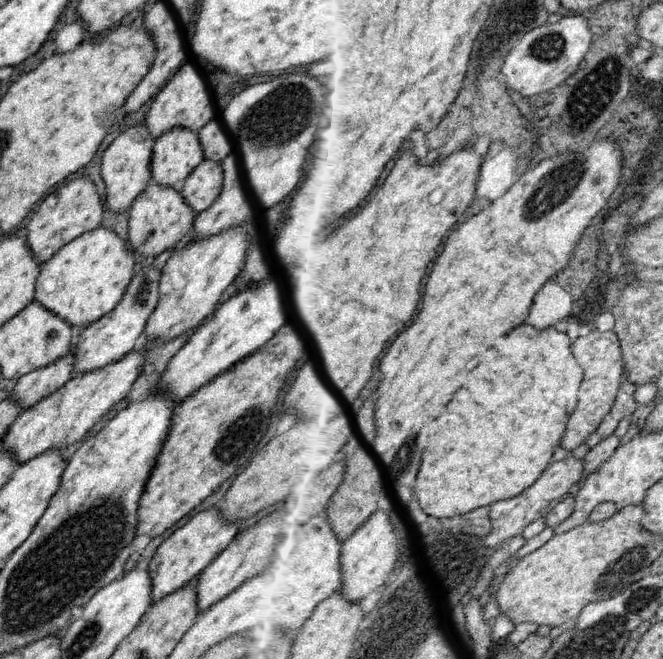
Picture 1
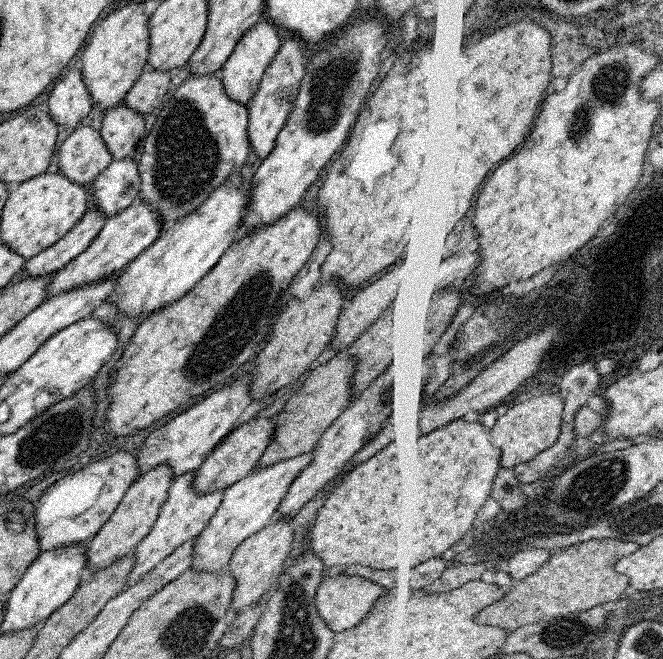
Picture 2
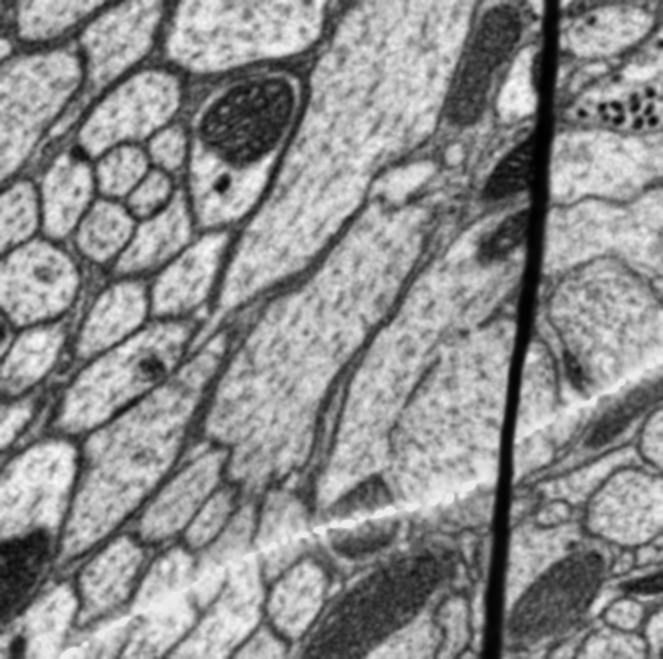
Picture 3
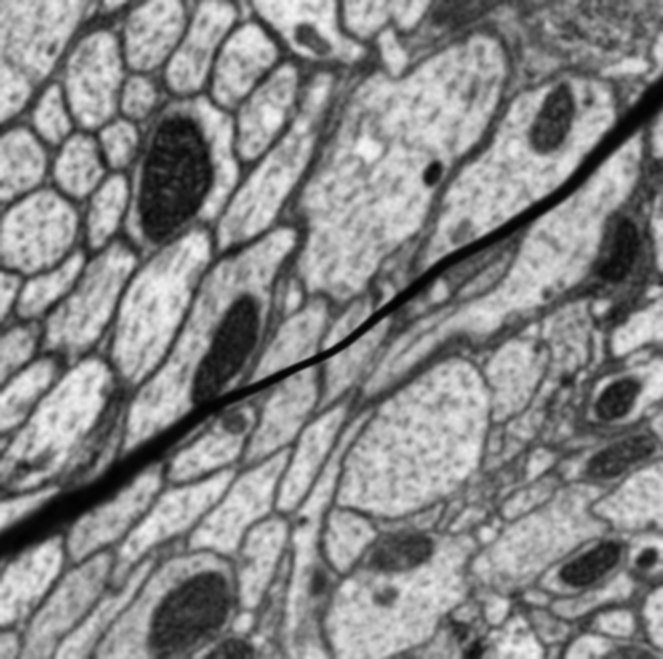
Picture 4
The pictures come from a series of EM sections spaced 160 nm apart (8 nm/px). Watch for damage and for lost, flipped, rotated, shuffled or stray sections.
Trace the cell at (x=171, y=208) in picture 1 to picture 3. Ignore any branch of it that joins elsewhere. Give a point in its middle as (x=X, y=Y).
(x=103, y=232)

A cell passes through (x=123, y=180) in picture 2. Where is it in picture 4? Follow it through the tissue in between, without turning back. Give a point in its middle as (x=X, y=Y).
(x=106, y=209)

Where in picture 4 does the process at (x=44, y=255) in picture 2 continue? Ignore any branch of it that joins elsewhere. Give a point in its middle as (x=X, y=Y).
(x=38, y=294)

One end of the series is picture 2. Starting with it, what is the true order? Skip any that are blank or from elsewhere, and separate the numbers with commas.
2, 4, 1, 3

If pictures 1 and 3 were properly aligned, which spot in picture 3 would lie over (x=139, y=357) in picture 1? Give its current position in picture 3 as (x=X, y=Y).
(x=89, y=343)

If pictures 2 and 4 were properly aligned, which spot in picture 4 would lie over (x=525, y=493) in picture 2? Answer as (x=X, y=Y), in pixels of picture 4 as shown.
(x=514, y=435)

